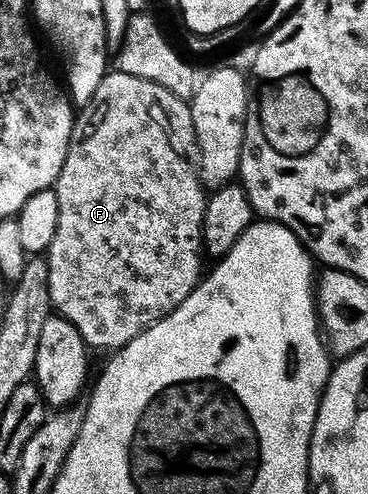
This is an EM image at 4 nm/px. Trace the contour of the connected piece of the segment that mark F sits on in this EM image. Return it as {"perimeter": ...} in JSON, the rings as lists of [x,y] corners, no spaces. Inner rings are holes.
{"perimeter":[[[117,69],[107,70],[106,76],[96,85],[96,93],[87,103],[81,104],[74,120],[72,137],[68,145],[68,153],[64,157],[64,165],[60,169],[60,177],[55,181],[53,191],[60,205],[60,218],[56,221],[56,234],[52,236],[52,245],[44,253],[48,265],[48,293],[51,308],[63,315],[72,325],[76,325],[76,333],[86,342],[87,348],[105,353],[113,353],[127,347],[141,331],[147,331],[156,321],[160,321],[168,313],[172,313],[194,292],[204,275],[202,259],[202,218],[208,198],[207,188],[202,185],[202,176],[198,174],[198,142],[196,129],[192,125],[192,113],[187,100],[176,93],[169,92],[156,81],[145,80]]]}

